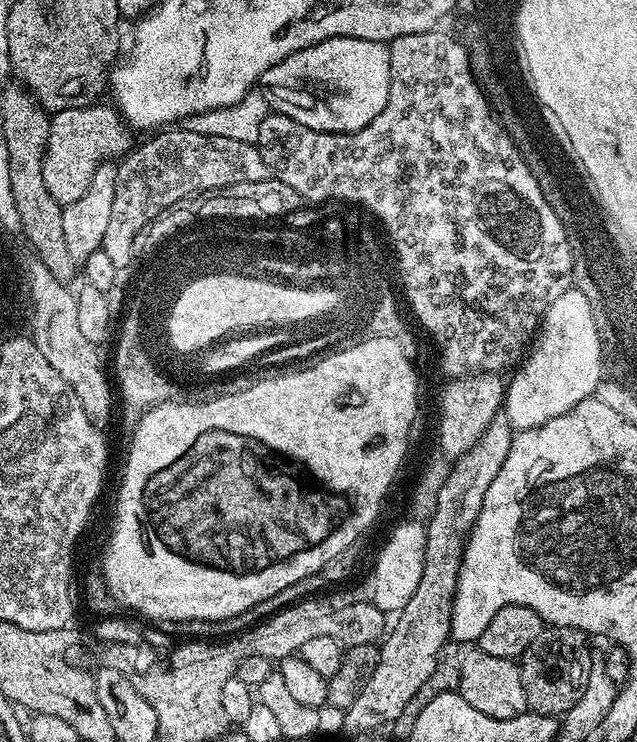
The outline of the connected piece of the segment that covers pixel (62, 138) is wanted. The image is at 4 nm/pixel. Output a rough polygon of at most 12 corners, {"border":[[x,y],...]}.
{"border":[[65,106],[48,121],[42,178],[78,202],[97,166],[127,156],[115,107]]}

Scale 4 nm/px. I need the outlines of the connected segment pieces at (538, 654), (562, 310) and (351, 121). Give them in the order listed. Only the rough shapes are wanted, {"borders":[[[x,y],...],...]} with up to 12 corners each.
{"borders":[[[552,626],[518,657],[531,711],[560,718],[585,693],[594,648]],[[569,286],[506,384],[503,419],[537,428],[589,399],[603,351]],[[330,38],[260,76],[273,113],[357,132],[390,98],[390,50]]]}

